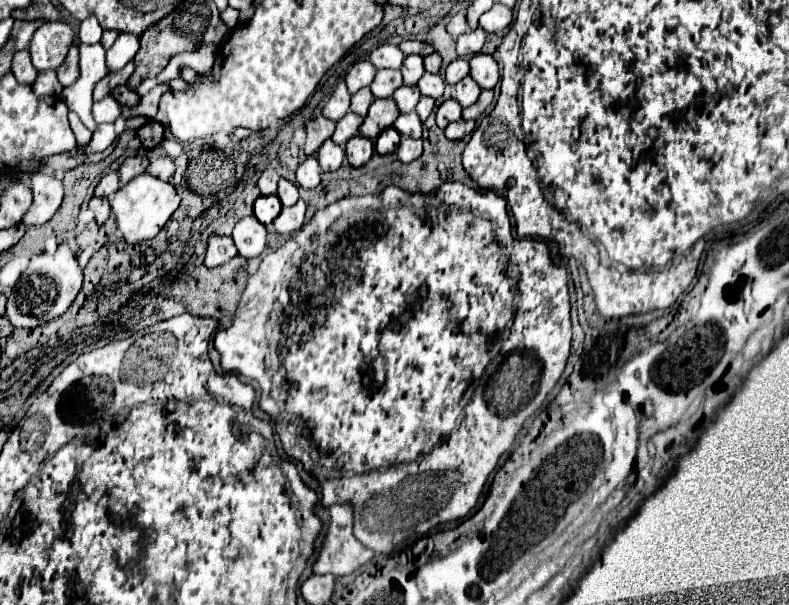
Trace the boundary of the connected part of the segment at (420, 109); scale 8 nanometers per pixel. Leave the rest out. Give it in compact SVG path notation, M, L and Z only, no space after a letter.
M420 98L418 106L416 106L416 112L418 112L418 116L420 116L420 120L422 120L422 122L430 116L430 112L432 112L434 104L436 104L436 100L434 100L434 98Z

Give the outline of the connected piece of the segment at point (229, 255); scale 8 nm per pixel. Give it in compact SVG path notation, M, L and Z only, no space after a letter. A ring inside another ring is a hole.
M208 236L208 250L206 250L204 266L216 268L220 264L230 262L236 254L238 250L234 248L234 242L230 240L230 236Z

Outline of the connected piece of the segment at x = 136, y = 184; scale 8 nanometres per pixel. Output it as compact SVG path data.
M150 174L136 176L134 180L130 180L130 184L124 184L110 198L110 206L116 212L118 228L128 244L138 244L140 240L154 238L164 228L164 224L170 220L170 216L174 214L178 204L180 204L180 196L176 194L174 186L170 182L154 178Z

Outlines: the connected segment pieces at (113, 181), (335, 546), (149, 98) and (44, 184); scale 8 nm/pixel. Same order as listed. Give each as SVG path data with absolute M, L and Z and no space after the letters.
M108 172L108 174L98 182L98 186L96 186L96 190L94 190L94 196L108 198L108 196L112 196L118 188L120 188L118 172Z
M346 504L332 506L328 514L328 532L312 570L314 574L330 572L334 576L346 576L366 564L374 556L374 552L354 540L352 512L350 508L346 508Z
M166 82L154 86L146 96L140 98L140 102L138 102L134 108L128 108L128 106L122 106L122 104L120 104L122 116L124 116L124 118L128 118L128 116L146 116L148 120L152 120L152 118L156 116L156 112L158 112L158 100L160 100L162 92L166 92L166 88L168 88Z
M36 172L32 176L32 194L34 194L34 202L30 206L30 210L24 214L22 224L24 226L38 226L48 222L54 212L60 208L62 202L62 182L56 180L54 176L48 176L44 172Z

